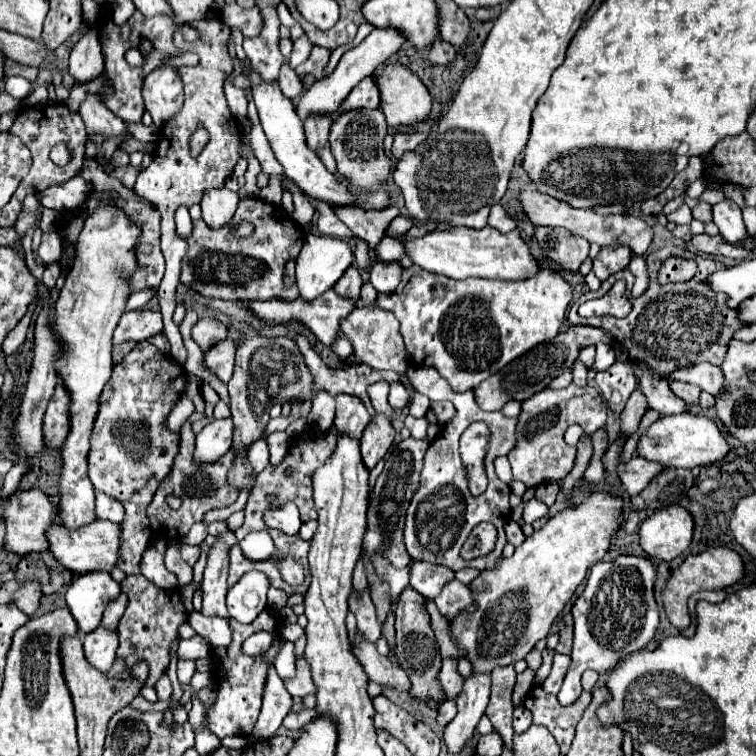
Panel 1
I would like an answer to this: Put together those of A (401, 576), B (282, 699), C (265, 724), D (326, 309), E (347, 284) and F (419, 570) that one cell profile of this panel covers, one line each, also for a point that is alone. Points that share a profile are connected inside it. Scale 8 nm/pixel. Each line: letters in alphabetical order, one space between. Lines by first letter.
A
B C
D
E
F

